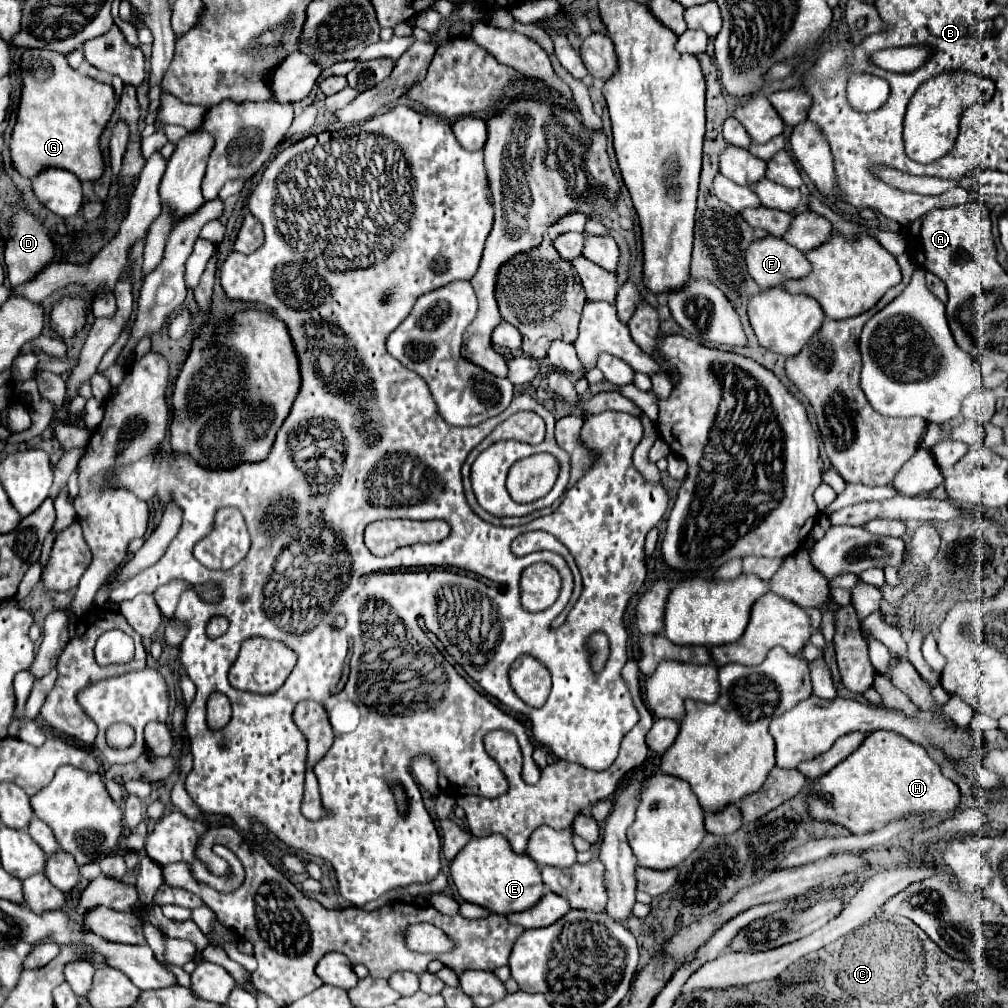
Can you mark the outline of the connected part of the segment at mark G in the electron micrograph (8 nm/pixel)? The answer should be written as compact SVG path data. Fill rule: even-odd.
M26 50L22 54L22 80L24 90L20 98L18 118L10 140L12 162L16 170L28 178L38 176L46 168L62 168L76 174L82 182L84 180L98 180L104 174L104 158L100 148L100 136L114 114L116 96L114 88L102 82L96 82L76 70L72 70L66 62L66 56L50 50Z

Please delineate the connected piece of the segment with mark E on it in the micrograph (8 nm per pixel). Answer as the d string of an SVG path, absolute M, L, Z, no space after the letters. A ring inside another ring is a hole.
M502 836L470 838L470 842L452 860L450 874L462 900L478 904L494 914L524 912L546 894L538 864L534 864L526 854L518 856L510 852L510 846Z

